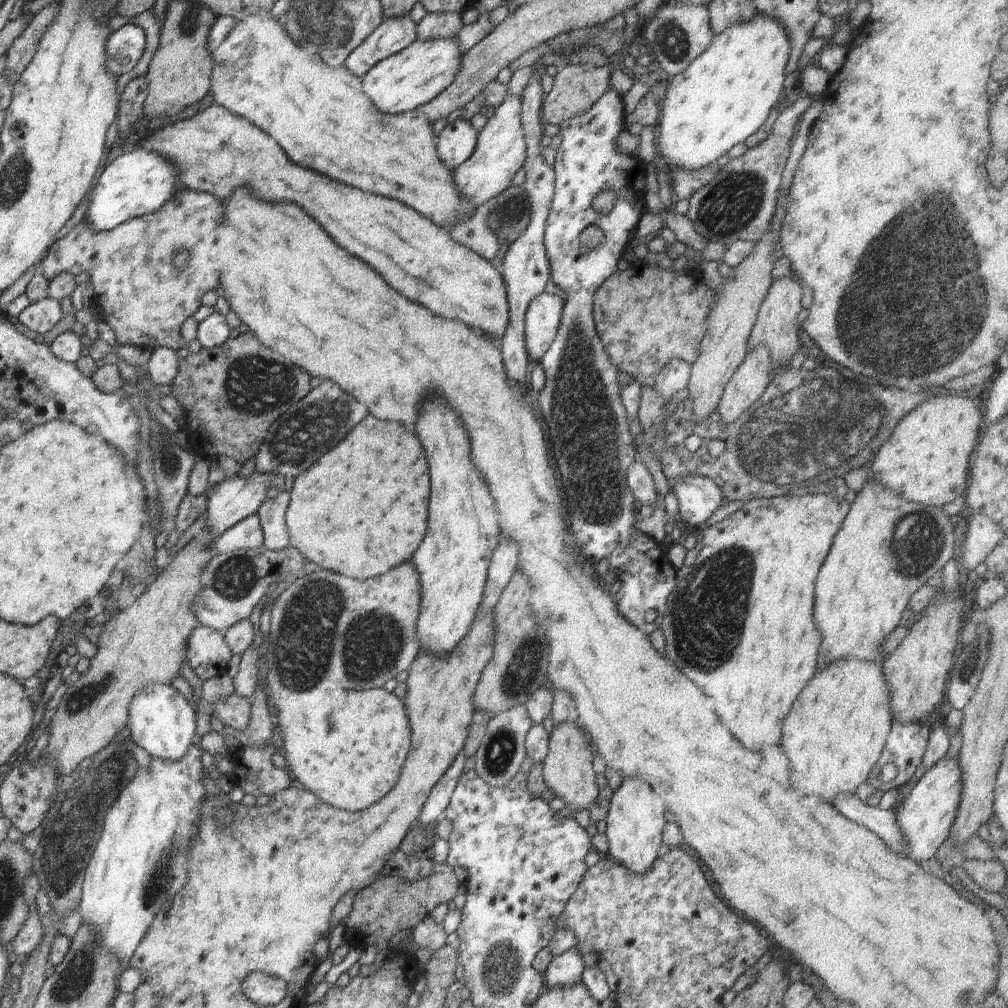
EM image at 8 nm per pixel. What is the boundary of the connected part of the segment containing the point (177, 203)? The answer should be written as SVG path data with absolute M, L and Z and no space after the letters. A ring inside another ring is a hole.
M178 188L173 197L153 213L133 218L106 231L95 231L89 228L89 223L83 220L76 225L63 239L60 239L49 248L41 264L41 273L49 282L60 273L73 275L88 272L92 284L92 293L96 298L96 306L100 308L100 318L114 330L119 346L134 346L134 348L170 347L175 351L187 347L188 344L181 335L181 324L192 317L201 306L201 298L218 286L216 276L206 282L194 282L194 254L196 244L208 244L210 236L220 230L224 222L224 212L220 202L204 192ZM180 249L186 249L191 259L192 268L174 269L173 258Z

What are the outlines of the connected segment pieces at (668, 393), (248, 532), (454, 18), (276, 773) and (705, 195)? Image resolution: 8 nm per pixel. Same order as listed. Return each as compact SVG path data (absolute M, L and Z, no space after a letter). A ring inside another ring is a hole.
M670 360L656 377L654 388L665 399L674 398L676 392L687 388L691 375L691 364L685 360Z
M250 515L225 530L207 548L213 555L229 553L234 549L255 549L263 546L263 530L257 515Z
M440 11L426 13L424 18L417 24L417 39L443 39L456 37L464 26L458 13Z
M277 739L267 746L244 747L236 742L228 756L234 766L229 775L232 784L257 799L264 794L271 797L294 786L287 768L276 767L271 761L279 746Z
M800 91L800 96L792 106L783 110L773 124L770 134L756 146L750 147L743 155L721 166L717 175L708 184L694 191L688 198L686 216L690 219L694 230L708 242L722 242L738 234L744 227L742 242L756 242L770 228L777 196L782 180L782 172L793 139L796 136L797 125L802 115L814 100L813 95Z

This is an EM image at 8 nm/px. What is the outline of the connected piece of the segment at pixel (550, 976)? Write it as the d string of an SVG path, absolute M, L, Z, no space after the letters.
M577 947L571 948L551 959L543 978L546 987L561 987L574 983L582 983L584 961Z

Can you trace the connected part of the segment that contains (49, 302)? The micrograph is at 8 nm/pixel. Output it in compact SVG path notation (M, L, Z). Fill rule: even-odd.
M48 296L30 303L16 321L21 322L28 330L32 330L36 334L44 334L52 330L60 322L62 316L63 312L60 303Z

